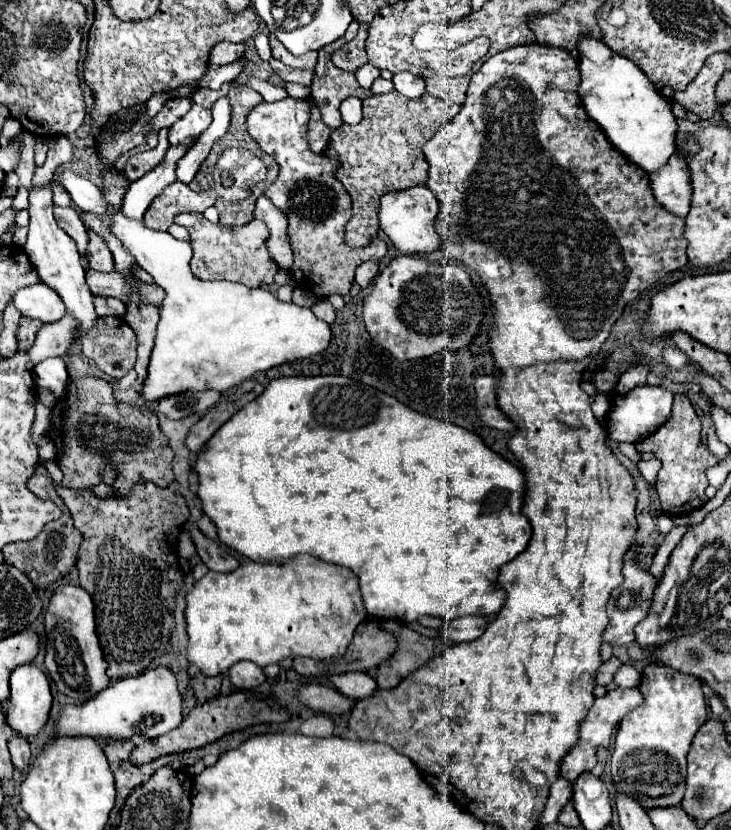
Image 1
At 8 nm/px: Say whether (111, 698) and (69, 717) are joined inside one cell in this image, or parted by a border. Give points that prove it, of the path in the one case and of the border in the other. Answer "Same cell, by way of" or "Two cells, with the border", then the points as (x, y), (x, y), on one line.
Same cell, by way of (77, 727)

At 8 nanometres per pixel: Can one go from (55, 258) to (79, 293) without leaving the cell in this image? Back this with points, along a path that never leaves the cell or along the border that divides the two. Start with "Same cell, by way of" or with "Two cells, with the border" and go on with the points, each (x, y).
Same cell, by way of (65, 274)

